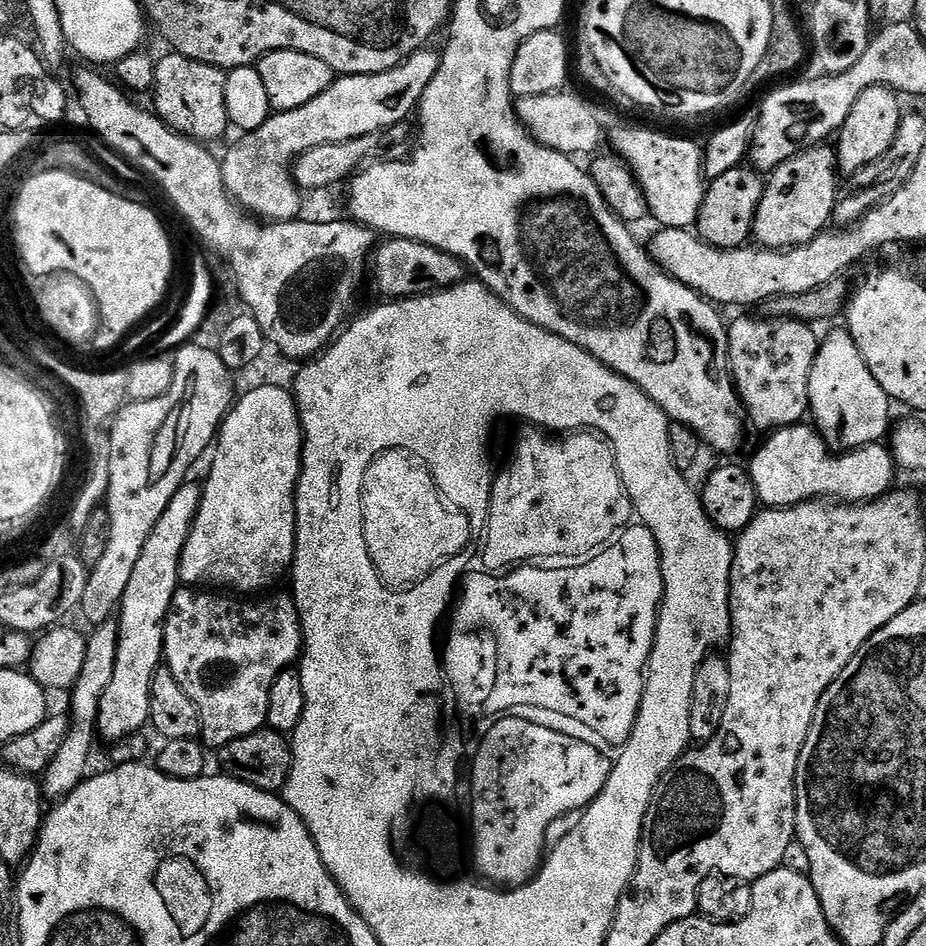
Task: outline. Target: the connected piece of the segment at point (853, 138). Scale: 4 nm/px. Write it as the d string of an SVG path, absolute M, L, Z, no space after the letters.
M880 84L862 90L862 94L858 94L858 102L854 102L850 110L850 118L846 118L846 122L840 127L838 133L840 142L837 141L835 145L836 167L845 177L855 176L858 170L882 158L882 154L890 150L902 119L900 100L901 97L897 93L890 88L883 88Z

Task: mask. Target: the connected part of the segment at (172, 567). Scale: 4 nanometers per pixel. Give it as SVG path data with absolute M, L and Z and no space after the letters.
M186 482L170 498L170 506L154 522L154 530L150 530L150 538L146 538L146 546L142 546L142 554L138 554L138 562L134 566L134 574L130 574L130 583L126 585L124 601L118 609L120 625L120 641L118 642L118 662L114 662L114 678L110 678L110 686L106 686L106 694L100 699L100 709L96 719L99 739L115 742L127 736L139 733L148 724L150 714L150 686L154 682L156 669L161 667L164 659L164 623L172 605L174 594L181 587L180 559L182 550L192 533L192 523L202 502L203 487L199 483Z

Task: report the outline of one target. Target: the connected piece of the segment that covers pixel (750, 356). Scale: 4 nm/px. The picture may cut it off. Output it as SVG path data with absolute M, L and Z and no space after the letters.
M740 316L728 324L728 357L747 423L763 434L771 434L777 428L791 428L809 415L810 370L820 349L821 337L816 336L811 323L802 320L763 319Z

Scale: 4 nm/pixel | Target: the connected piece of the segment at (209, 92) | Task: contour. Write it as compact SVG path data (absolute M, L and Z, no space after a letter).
M167 54L160 56L156 62L156 86L154 97L156 105L154 111L165 124L174 132L179 132L182 136L187 136L189 140L197 142L209 142L216 140L224 131L229 131L230 121L228 119L228 90L225 84L226 72L223 68L215 68L206 62L191 60L185 56Z

